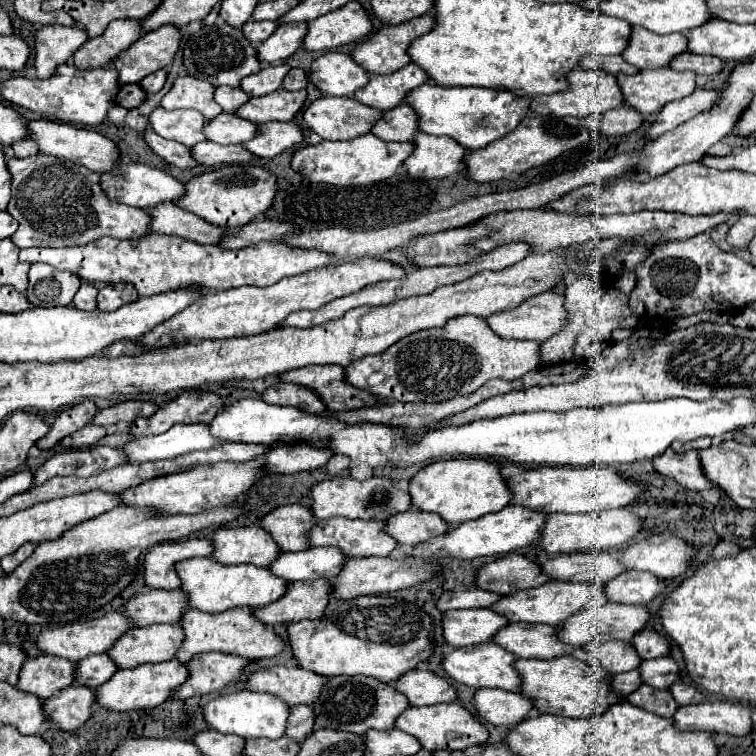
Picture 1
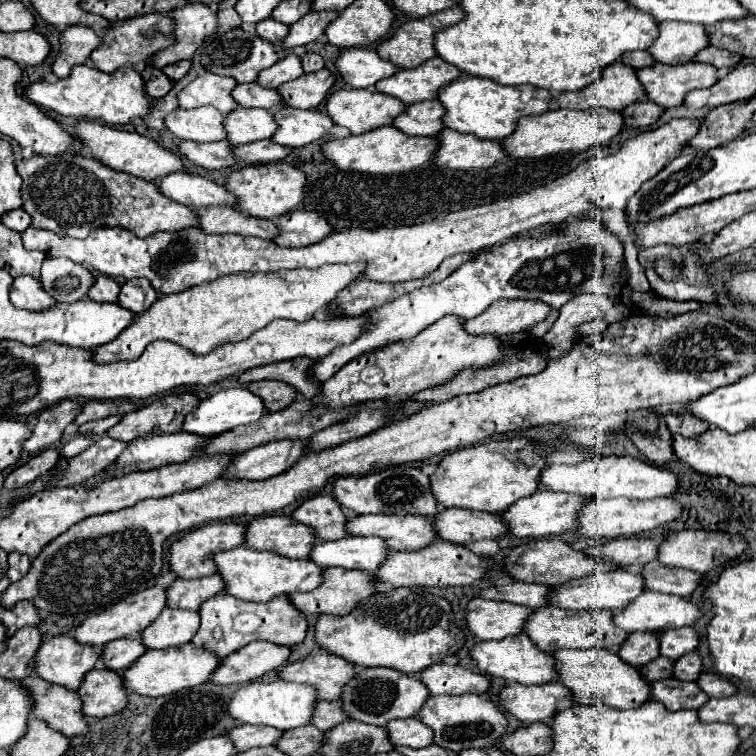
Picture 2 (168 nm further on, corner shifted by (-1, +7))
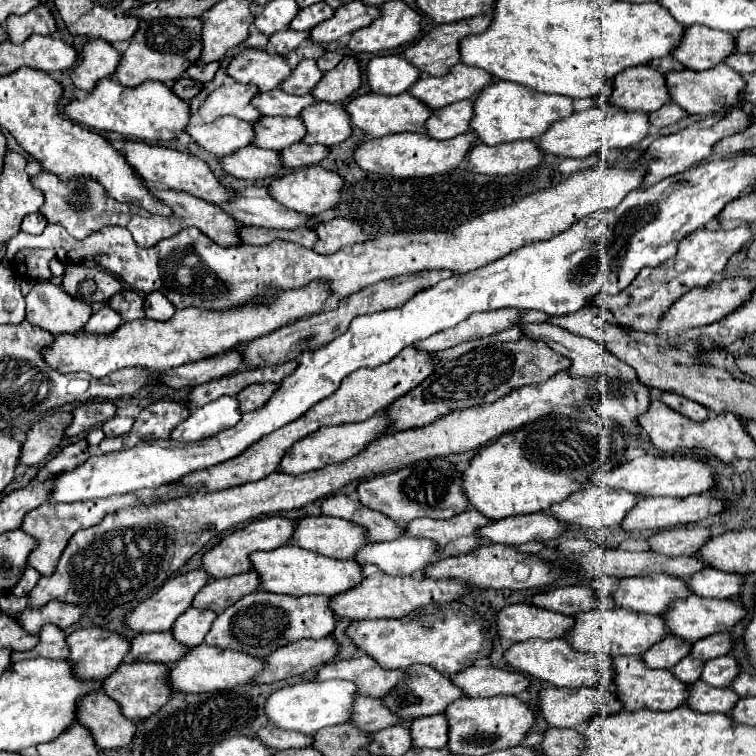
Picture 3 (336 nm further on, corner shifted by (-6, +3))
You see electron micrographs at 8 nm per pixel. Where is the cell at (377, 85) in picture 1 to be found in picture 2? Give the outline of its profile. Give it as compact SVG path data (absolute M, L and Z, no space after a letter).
M437 56L423 62L417 68L399 70L395 76L381 80L375 88L383 94L399 98L409 106L423 100L435 100L441 88L445 88L447 84L451 84L461 76L463 72L457 66Z

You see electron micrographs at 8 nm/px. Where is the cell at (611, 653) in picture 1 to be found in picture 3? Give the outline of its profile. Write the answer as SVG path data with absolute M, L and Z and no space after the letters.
M666 634L666 638L662 638L650 650L644 652L642 660L648 668L672 668L676 662L680 662L684 656L688 656L690 646L692 644L688 644L686 640Z

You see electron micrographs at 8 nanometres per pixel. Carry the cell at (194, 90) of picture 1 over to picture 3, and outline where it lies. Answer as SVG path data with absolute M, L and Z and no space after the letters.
M222 84L208 94L206 102L200 106L198 116L204 122L214 122L220 116L232 114L240 120L254 122L260 118L260 112L250 106L250 98L258 94L258 88L252 84Z

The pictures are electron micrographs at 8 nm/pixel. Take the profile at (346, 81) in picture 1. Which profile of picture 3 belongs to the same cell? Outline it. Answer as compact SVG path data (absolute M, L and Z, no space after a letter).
M378 56L372 58L366 66L366 76L370 90L376 94L402 94L406 92L420 76L420 70L402 58L402 56Z

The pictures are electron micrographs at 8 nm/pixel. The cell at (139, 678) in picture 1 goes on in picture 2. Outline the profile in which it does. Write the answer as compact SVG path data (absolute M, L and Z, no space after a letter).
M187 642L175 648L145 652L131 668L123 672L123 684L129 692L137 692L143 696L167 696L183 688L191 688L207 682L219 664L221 658L217 654L211 654L209 650L201 650L193 642Z

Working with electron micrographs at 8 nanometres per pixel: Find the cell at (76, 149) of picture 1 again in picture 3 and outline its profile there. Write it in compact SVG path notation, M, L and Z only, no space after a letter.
M122 140L122 154L124 154L126 162L132 166L132 170L136 174L140 174L140 178L144 178L148 186L152 184L152 186L160 186L160 188L184 190L188 194L194 194L194 196L204 198L214 204L228 200L232 194L232 190L224 188L216 180L216 176L210 172L210 168L194 154L172 150L166 146L154 146L154 144L142 142L142 140Z

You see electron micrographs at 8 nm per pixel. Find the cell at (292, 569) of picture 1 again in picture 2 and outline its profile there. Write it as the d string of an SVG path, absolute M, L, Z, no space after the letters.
M351 536L343 540L327 540L315 544L309 558L323 568L341 566L375 572L387 560L387 554L389 546L383 538Z

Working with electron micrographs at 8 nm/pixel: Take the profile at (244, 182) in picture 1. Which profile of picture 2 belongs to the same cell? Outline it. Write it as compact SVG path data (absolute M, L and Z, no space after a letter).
M285 160L263 166L245 166L241 170L231 172L225 180L225 186L233 194L237 194L239 208L245 214L251 214L255 218L269 218L269 220L293 212L305 200L305 184L307 184L307 176L303 174L303 170L295 168Z

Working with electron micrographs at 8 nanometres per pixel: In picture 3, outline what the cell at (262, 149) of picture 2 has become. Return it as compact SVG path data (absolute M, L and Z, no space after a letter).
M294 144L294 146L288 146L286 150L280 150L278 156L280 156L280 162L286 170L294 170L294 168L300 168L300 166L312 166L312 164L318 164L324 156L328 154L328 148L326 146L320 146L320 144Z

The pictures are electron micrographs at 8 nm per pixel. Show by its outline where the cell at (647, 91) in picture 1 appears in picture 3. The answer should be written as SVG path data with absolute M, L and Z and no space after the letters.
M718 64L710 70L672 70L666 74L666 86L668 86L668 94L672 98L672 102L676 102L682 110L686 110L688 114L710 114L710 112L720 112L722 108L734 106L738 102L738 94L744 90L746 82L742 80L742 76L724 66Z

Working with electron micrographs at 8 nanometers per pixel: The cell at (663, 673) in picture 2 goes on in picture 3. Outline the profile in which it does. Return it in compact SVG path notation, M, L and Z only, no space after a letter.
M686 656L684 660L680 660L680 662L672 668L672 674L674 674L678 680L686 682L686 684L696 682L696 680L700 678L702 664L704 664L704 662L700 662L700 660L692 660L692 658Z

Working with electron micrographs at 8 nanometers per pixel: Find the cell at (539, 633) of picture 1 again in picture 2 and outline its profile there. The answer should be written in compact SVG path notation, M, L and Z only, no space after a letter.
M545 606L529 616L525 632L545 652L557 652L561 648L619 648L629 634L613 624L613 616L615 616L613 610L597 610L595 620L593 612L589 610L571 612L571 610L557 610L557 606Z

